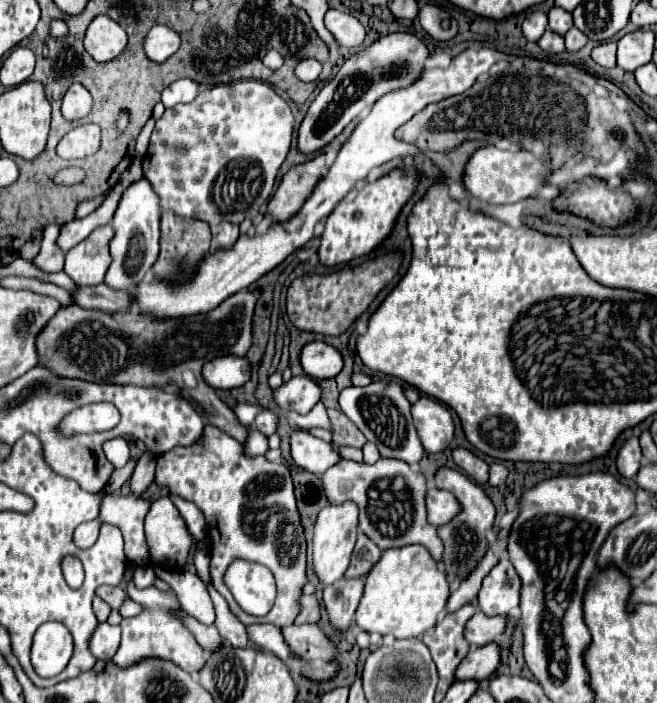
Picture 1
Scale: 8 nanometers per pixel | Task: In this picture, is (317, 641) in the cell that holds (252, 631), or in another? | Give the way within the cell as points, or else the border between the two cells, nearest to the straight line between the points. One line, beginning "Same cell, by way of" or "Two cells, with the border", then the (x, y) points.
Two cells, with the border (279, 628), (282, 631), (285, 644), (289, 647), (294, 659)

